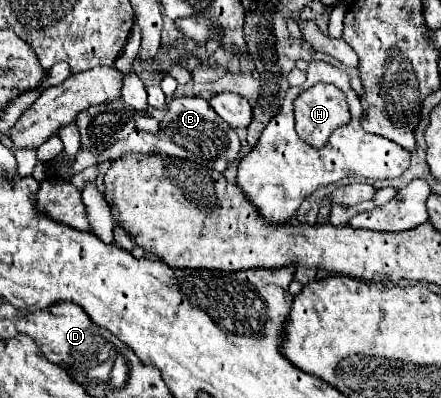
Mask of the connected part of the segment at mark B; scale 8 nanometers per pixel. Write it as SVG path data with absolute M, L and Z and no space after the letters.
M179 97L179 99L171 99L167 103L167 113L163 117L163 121L159 123L159 131L155 135L147 133L147 131L137 131L133 129L127 139L117 141L113 145L109 145L103 153L93 157L93 165L109 161L109 159L117 159L121 155L127 153L163 153L163 155L173 155L173 157L181 157L181 159L189 159L193 163L205 165L213 171L223 173L227 169L229 163L233 163L237 159L241 145L239 145L239 137L235 133L235 129L229 123L223 123L223 119L219 119L215 115L215 111L211 111L211 105L201 99L201 97Z

